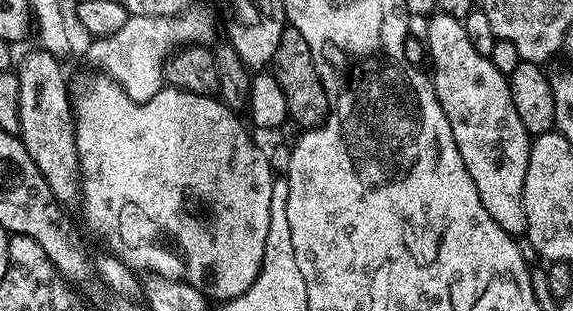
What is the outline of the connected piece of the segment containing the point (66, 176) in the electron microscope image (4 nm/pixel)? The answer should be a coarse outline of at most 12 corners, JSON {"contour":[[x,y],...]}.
{"contour":[[59,57],[16,68],[24,150],[54,197],[79,193],[72,92]]}

